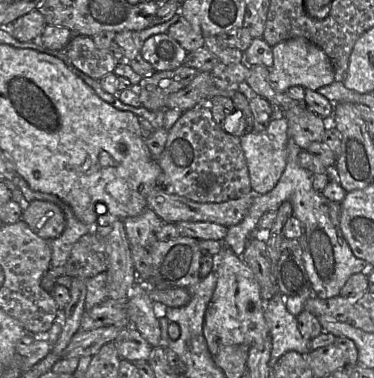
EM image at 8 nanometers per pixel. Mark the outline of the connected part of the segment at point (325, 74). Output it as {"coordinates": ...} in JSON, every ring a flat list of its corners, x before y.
{"coordinates":[[296,37,282,41,272,47,272,54,273,65,269,68,269,78,273,88,279,92,287,92,292,86,316,91,335,81,334,69,328,56,305,38]]}

